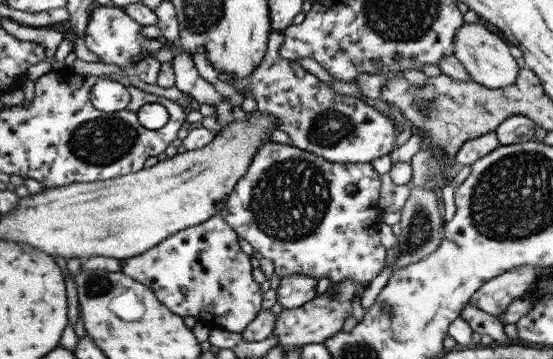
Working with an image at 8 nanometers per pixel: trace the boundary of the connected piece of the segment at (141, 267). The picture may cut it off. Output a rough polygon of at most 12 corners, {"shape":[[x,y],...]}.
{"shape":[[222,213],[121,261],[170,310],[241,333],[263,296]]}

